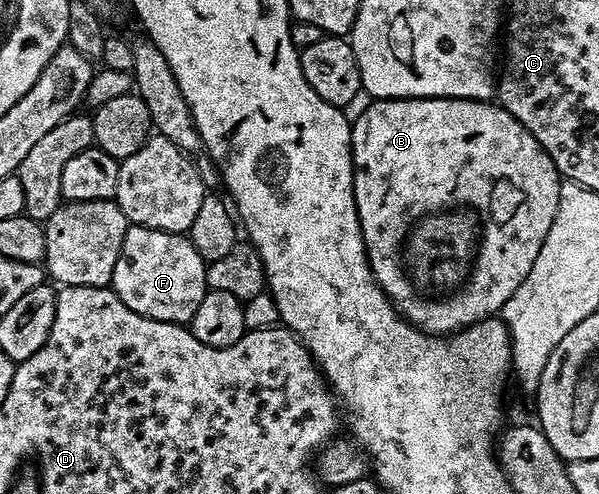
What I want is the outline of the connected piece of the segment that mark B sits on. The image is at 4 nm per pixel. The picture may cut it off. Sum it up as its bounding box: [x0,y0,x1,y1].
[351,98,563,336]

